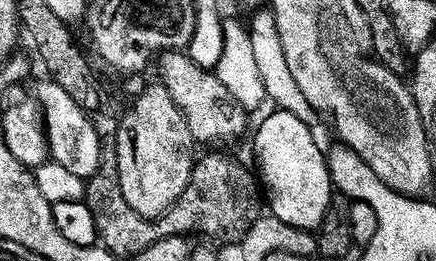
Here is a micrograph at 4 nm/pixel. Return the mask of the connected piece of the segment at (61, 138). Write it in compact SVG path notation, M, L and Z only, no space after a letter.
M43 79L32 93L44 114L49 160L60 163L60 167L72 171L72 175L80 175L84 179L92 176L98 170L98 164L102 162L104 141L98 136L88 115L80 111L80 107L76 107L64 87L49 79Z

